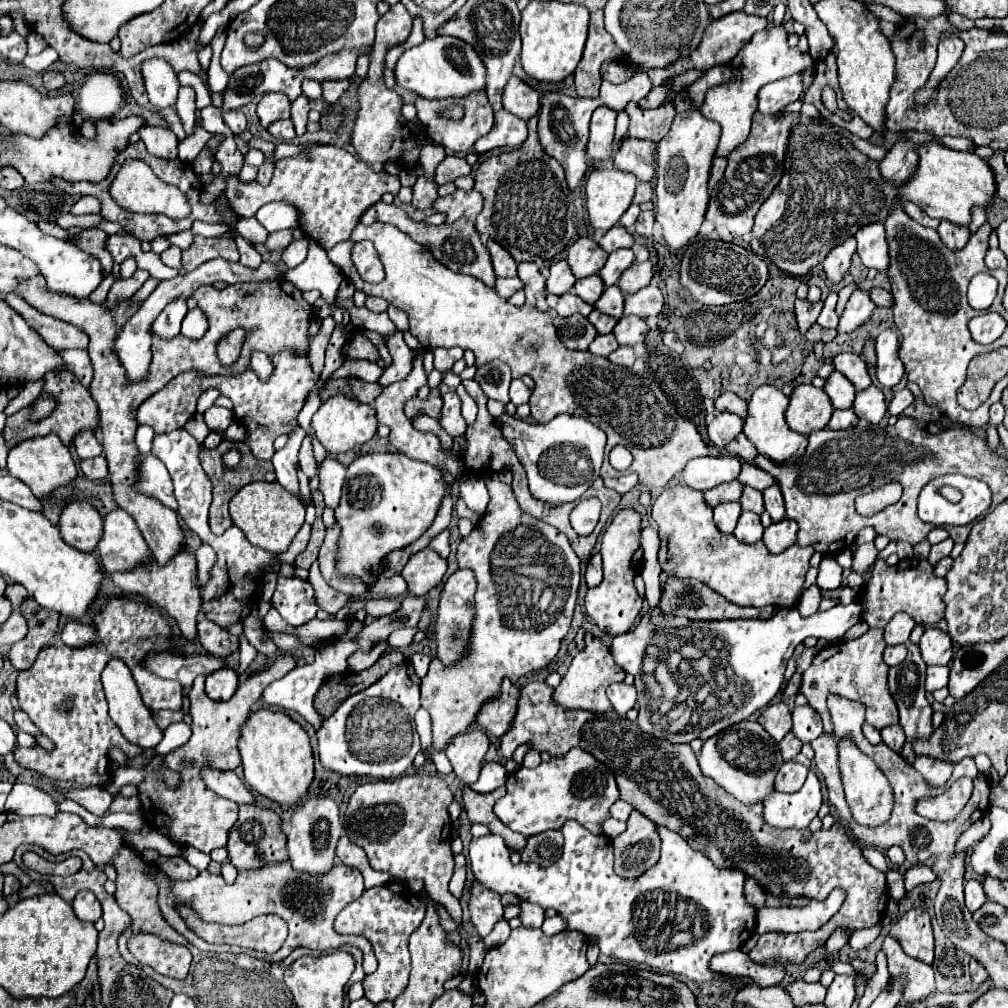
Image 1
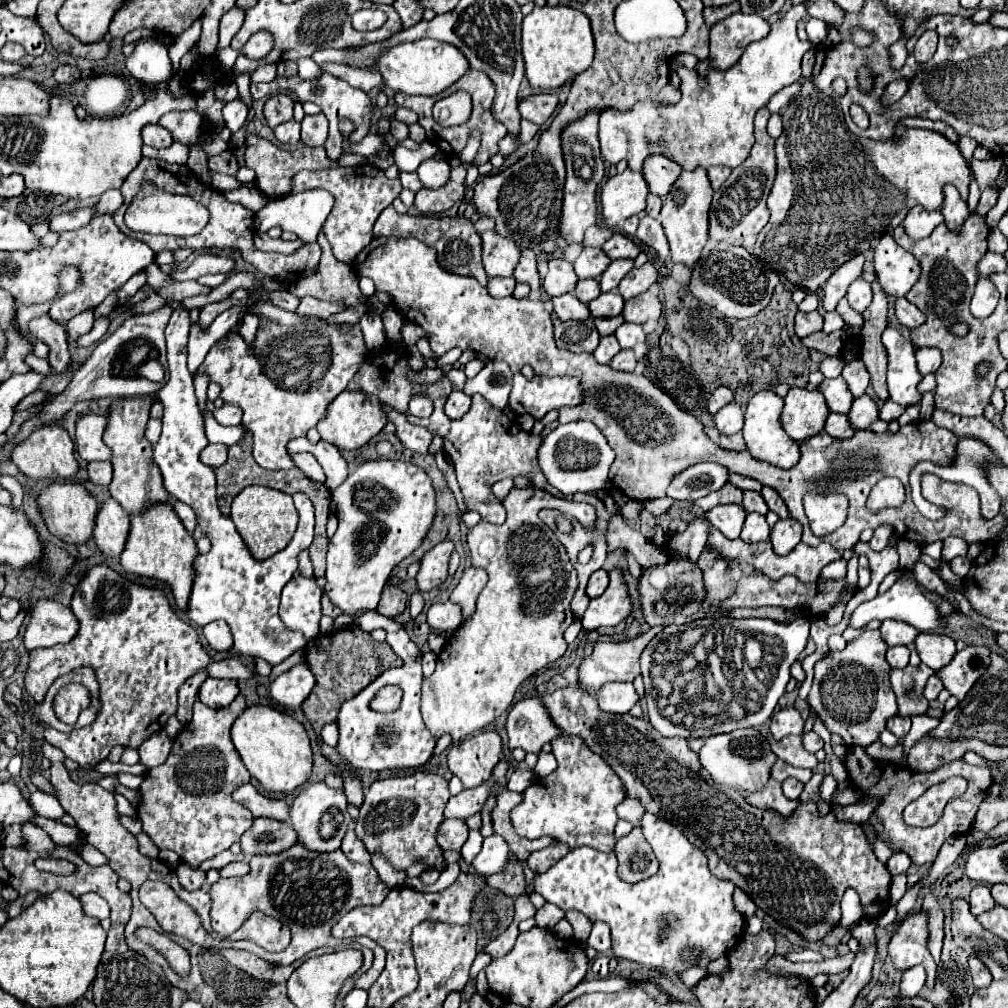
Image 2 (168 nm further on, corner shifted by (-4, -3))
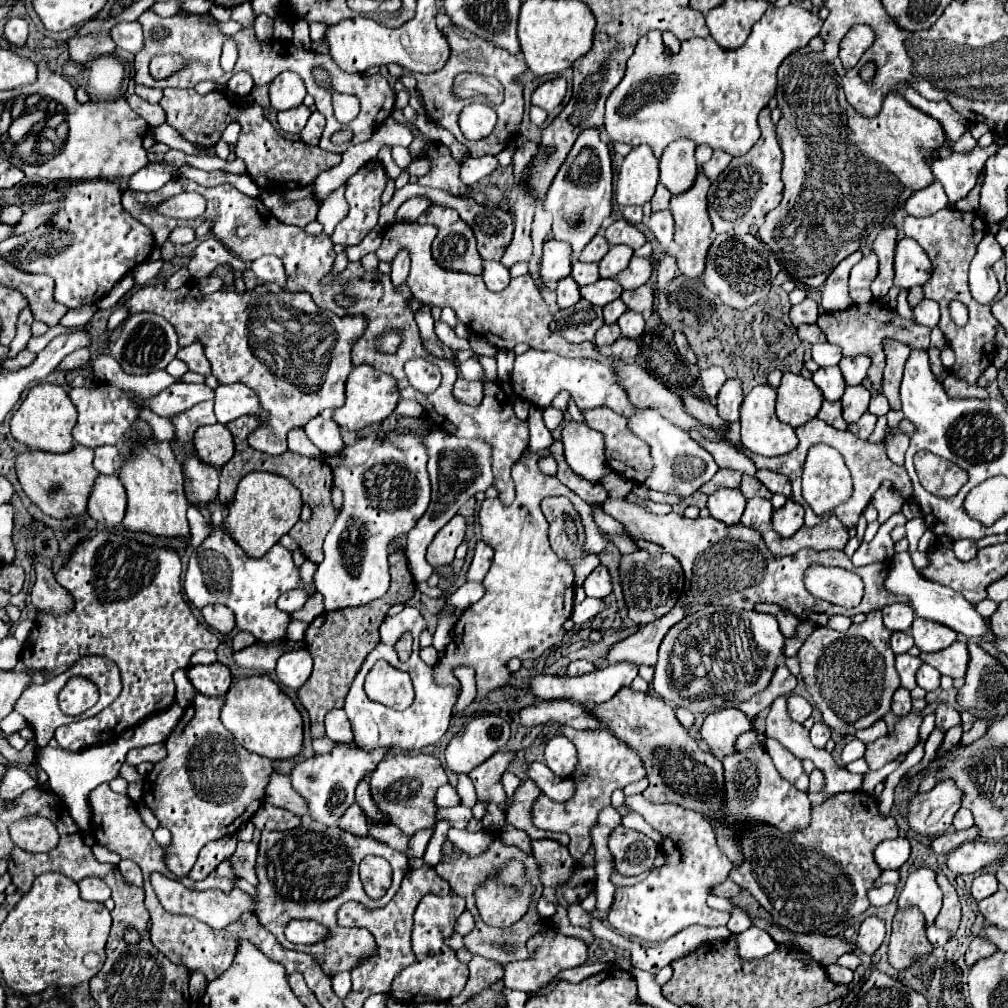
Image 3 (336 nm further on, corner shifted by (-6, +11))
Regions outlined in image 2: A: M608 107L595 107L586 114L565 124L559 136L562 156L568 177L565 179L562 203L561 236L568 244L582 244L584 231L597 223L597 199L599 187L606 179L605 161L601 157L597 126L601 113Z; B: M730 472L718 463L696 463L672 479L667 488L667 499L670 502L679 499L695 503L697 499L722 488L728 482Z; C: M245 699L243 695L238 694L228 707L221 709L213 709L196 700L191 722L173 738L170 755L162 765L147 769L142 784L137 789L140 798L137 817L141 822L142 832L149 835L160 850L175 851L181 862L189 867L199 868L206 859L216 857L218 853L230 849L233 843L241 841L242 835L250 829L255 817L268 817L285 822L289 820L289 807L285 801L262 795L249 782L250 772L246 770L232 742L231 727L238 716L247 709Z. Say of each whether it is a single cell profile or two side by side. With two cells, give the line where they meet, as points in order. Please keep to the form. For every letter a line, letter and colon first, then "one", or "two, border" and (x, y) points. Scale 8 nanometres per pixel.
A: one
B: one
C: two, border (249, 782), (240, 784), (230, 796), (243, 805), (254, 817)

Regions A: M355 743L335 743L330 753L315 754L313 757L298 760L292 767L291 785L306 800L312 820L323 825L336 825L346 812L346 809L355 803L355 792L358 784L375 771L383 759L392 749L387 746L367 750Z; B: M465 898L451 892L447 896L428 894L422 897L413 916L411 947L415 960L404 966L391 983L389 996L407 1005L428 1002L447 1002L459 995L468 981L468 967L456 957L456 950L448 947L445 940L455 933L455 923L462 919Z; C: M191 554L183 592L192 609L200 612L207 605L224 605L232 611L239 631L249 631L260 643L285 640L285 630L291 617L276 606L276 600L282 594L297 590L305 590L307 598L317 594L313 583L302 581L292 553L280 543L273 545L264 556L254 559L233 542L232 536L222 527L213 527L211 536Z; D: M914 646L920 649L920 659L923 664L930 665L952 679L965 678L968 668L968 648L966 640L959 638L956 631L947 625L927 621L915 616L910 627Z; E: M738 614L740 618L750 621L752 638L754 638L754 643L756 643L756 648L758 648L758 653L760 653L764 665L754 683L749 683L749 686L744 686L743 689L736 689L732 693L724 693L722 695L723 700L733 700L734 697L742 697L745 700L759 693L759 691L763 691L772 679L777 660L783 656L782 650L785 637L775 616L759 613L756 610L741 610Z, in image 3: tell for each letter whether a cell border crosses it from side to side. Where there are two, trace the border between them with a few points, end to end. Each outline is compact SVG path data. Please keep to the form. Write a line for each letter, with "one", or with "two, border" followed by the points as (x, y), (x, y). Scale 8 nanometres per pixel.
A: one
B: one
C: one
D: two, border (959, 638), (942, 650), (921, 652)
E: one

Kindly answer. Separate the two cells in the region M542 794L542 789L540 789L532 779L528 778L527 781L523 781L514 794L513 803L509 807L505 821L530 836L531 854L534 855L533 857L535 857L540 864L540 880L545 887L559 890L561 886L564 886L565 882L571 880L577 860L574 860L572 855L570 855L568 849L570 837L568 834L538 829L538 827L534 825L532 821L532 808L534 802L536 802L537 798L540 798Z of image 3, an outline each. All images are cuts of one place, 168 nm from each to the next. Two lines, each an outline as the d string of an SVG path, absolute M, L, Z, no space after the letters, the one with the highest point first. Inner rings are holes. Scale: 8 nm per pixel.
M527 779L519 785L514 794L513 803L509 807L507 815L505 816L506 823L516 827L530 836L530 840L538 839L553 839L561 845L568 846L570 844L570 837L566 833L550 832L543 829L538 829L532 821L532 808L534 802L540 795L543 794L542 789L532 781Z
M553 839L531 840L531 854L540 864L540 880L545 887L559 890L571 880L577 860L570 855L568 846Z

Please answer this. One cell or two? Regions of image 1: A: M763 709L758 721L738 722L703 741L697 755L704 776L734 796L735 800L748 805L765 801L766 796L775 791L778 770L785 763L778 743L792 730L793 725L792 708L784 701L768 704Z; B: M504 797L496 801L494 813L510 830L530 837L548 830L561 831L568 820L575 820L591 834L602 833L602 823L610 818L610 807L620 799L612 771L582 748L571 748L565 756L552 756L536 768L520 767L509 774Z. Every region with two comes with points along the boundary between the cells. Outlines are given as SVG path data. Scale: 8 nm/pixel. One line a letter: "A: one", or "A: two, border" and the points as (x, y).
A: two, border (757, 721), (766, 732), (777, 743)
B: one

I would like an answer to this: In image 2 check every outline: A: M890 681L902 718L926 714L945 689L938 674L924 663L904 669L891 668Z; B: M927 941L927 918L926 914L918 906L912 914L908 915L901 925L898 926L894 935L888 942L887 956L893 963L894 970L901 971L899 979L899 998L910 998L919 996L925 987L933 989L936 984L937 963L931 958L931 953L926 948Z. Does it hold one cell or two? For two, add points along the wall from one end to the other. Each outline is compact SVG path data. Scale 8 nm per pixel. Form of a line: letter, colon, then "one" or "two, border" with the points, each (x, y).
A: two, border (936, 673), (926, 681), (923, 689), (924, 696), (931, 703)
B: two, border (901, 972), (911, 966), (920, 965), (926, 973), (925, 985)

